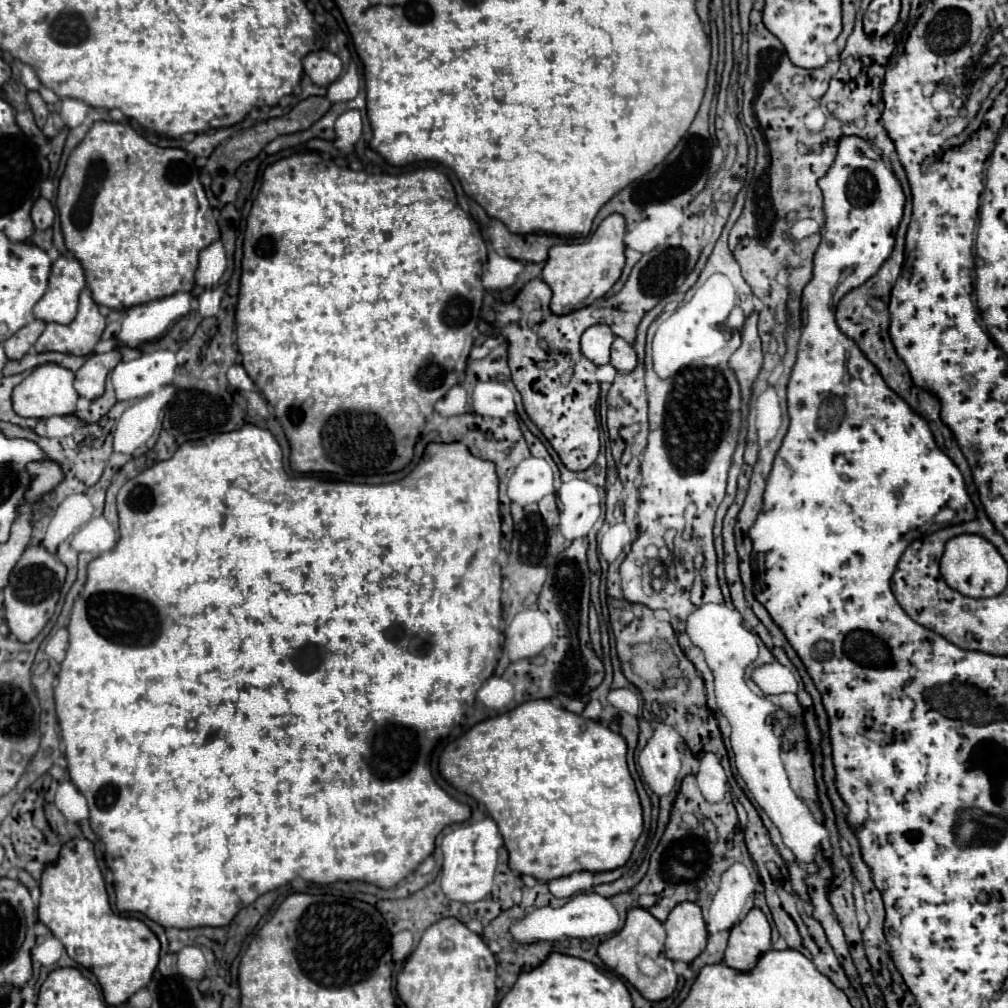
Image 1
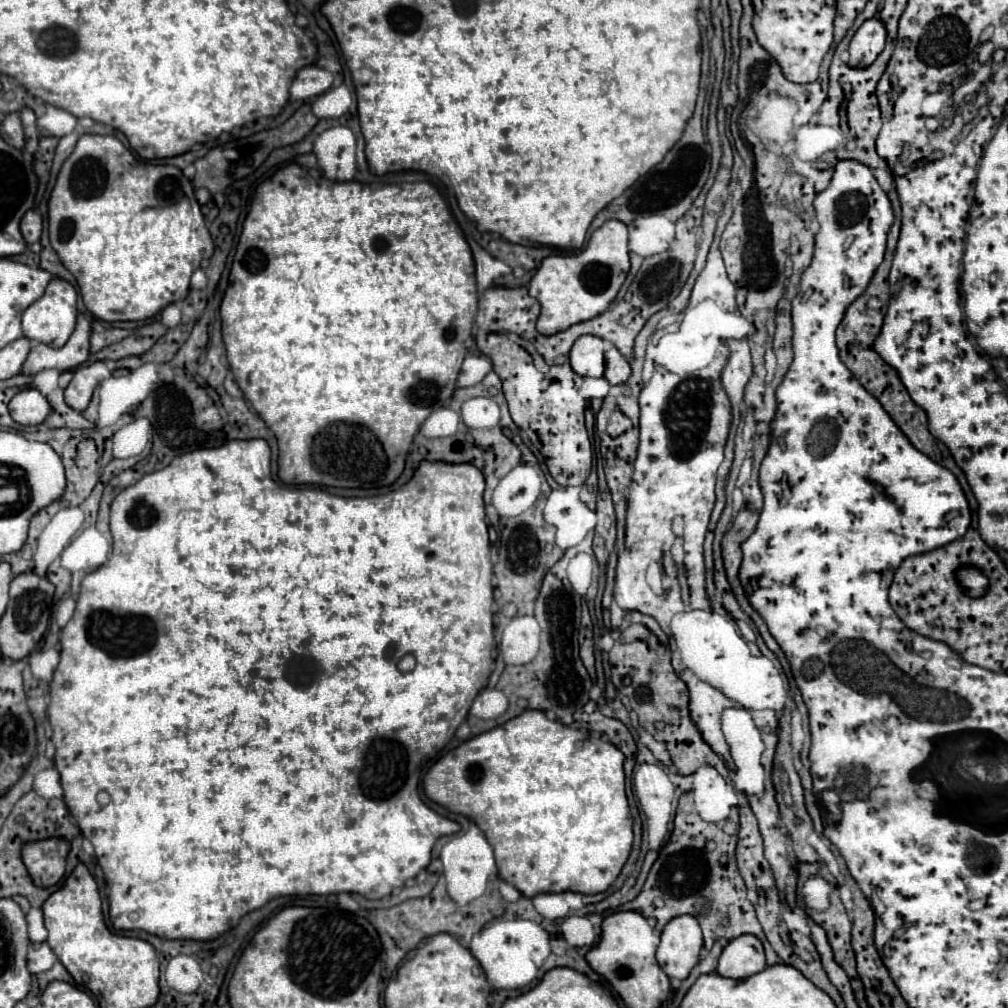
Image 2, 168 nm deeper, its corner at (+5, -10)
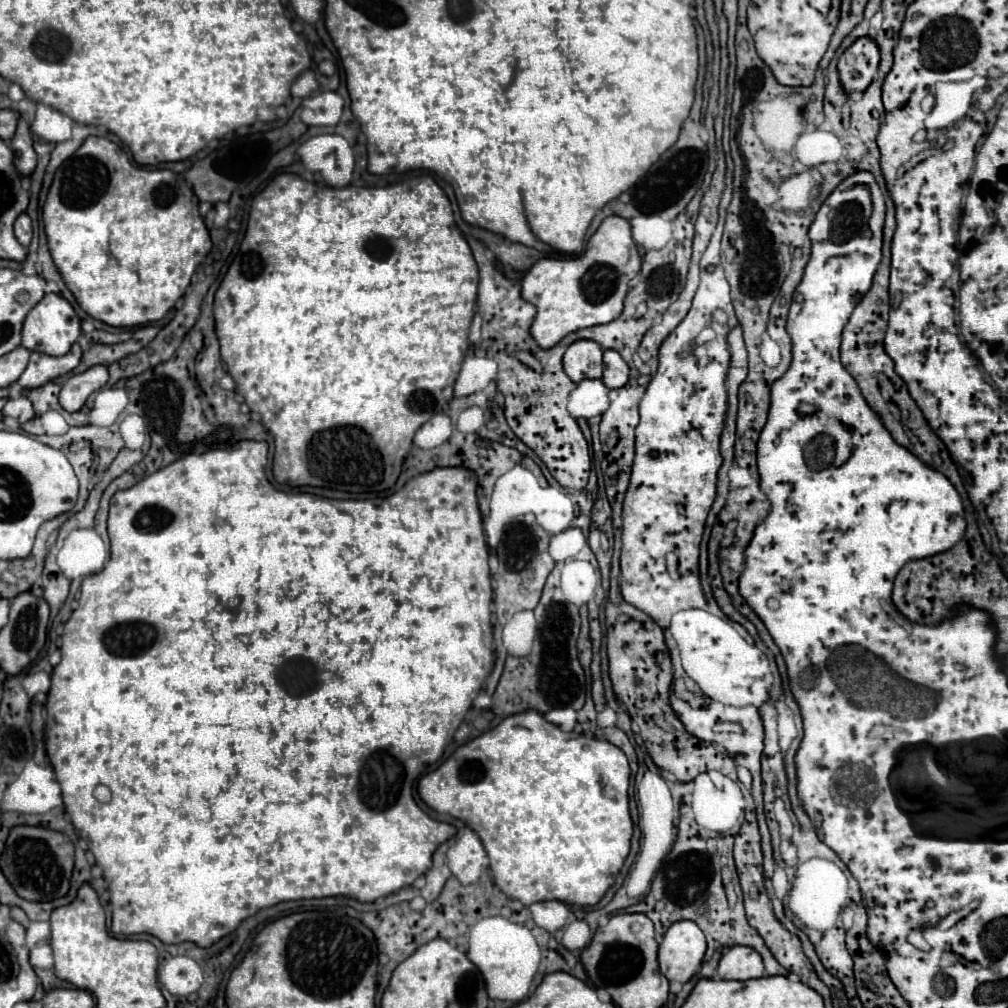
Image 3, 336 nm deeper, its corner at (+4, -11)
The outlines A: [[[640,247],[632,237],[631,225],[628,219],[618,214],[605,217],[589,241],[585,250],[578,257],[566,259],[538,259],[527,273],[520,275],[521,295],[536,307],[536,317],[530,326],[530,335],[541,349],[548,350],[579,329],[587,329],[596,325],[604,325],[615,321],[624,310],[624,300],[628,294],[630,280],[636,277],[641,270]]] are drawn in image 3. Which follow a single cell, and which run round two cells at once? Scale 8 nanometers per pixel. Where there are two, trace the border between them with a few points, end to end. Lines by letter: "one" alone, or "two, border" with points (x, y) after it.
A: one

